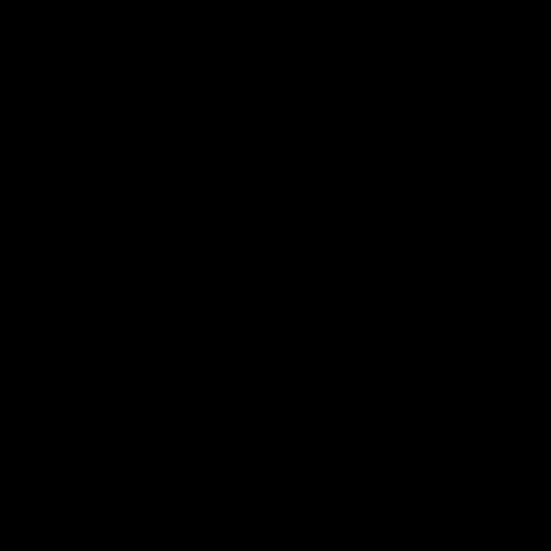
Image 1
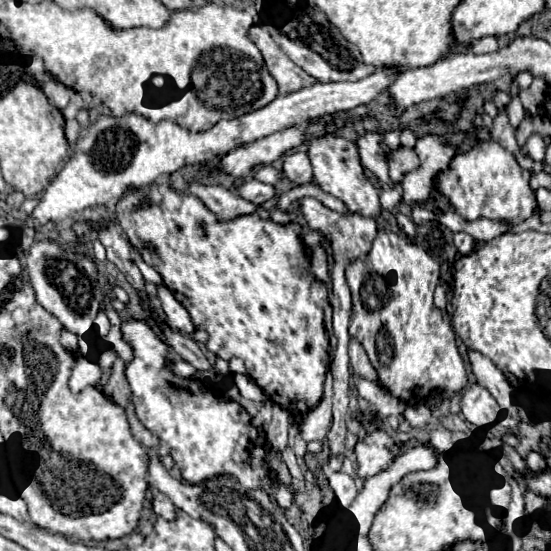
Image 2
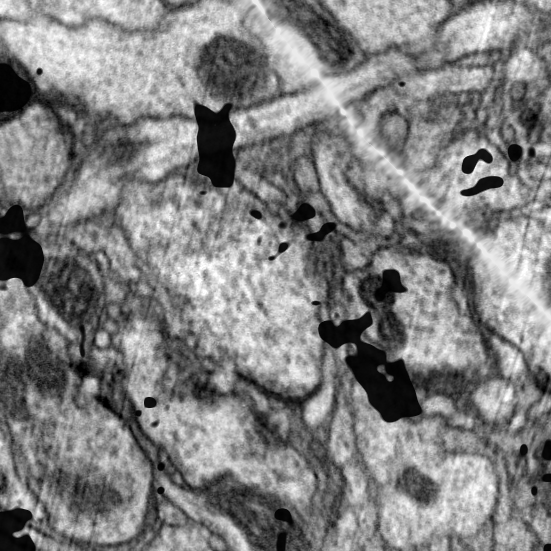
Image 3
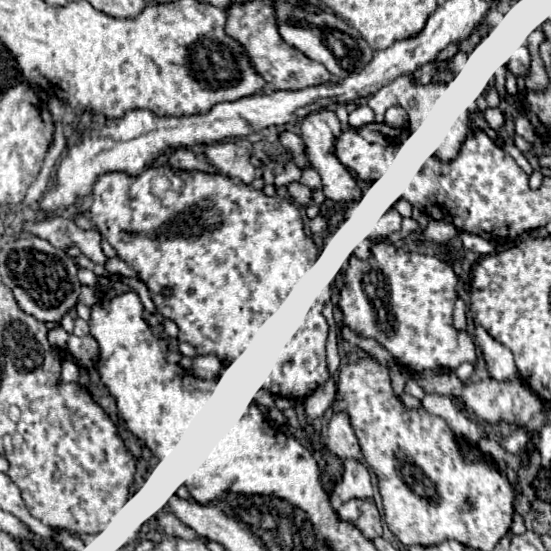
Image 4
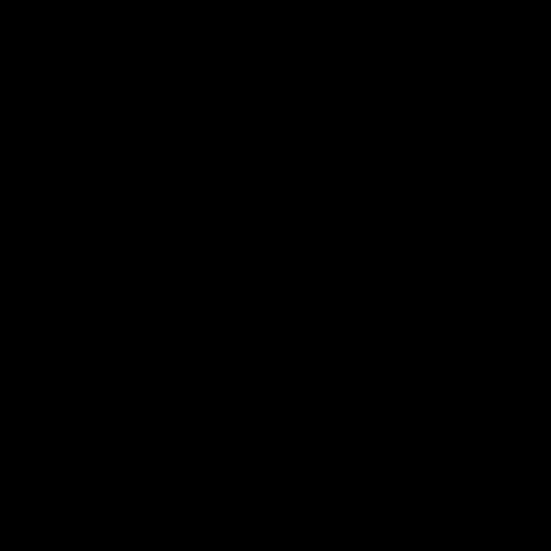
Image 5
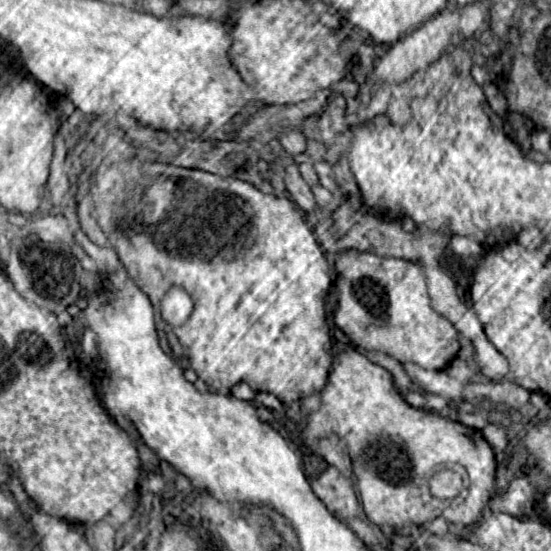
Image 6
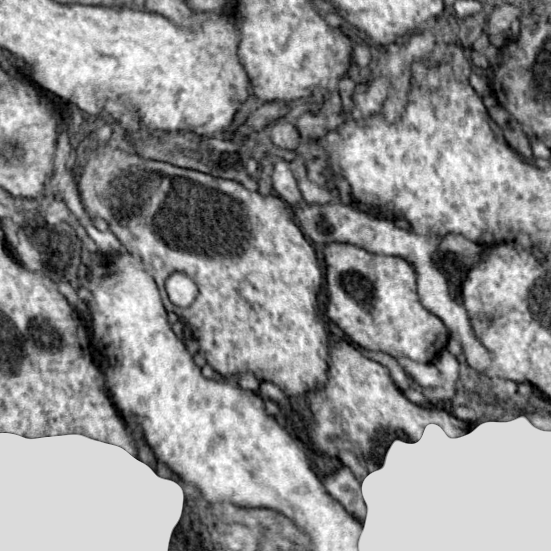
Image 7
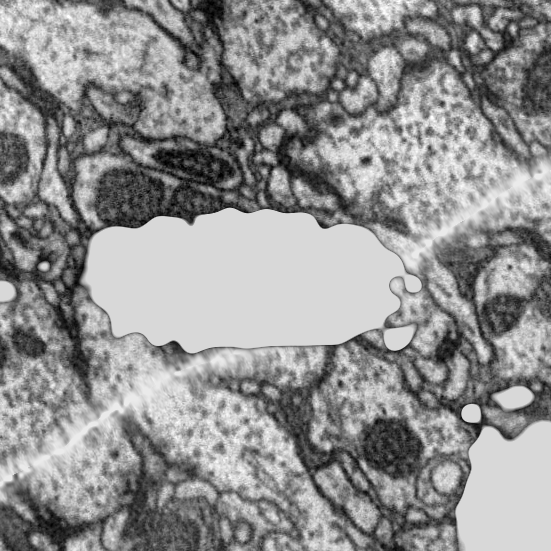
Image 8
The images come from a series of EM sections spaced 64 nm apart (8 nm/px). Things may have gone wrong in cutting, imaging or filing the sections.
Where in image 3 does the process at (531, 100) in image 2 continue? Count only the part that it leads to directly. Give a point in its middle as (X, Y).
(537, 88)

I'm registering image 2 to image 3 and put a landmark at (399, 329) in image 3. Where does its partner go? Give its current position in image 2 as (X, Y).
(390, 342)

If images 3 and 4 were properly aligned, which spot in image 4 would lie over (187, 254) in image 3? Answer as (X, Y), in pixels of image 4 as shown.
(168, 242)

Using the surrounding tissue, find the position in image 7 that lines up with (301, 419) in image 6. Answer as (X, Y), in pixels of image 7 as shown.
(309, 415)

